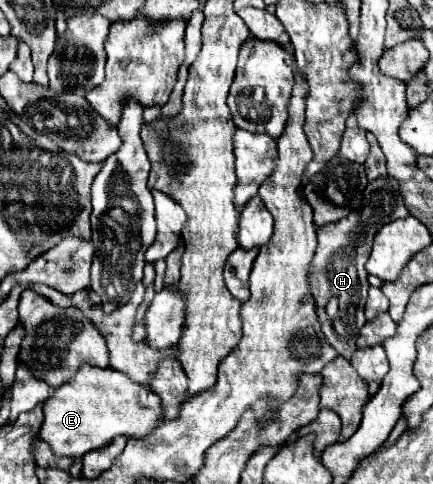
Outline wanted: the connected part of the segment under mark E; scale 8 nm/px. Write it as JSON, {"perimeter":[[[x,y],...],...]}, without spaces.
{"perimeter":[[[81,366],[79,374],[71,378],[67,384],[57,388],[53,396],[49,396],[43,402],[43,424],[39,430],[39,438],[51,444],[57,456],[69,456],[69,458],[81,458],[83,454],[105,448],[113,442],[117,436],[127,438],[145,438],[149,436],[165,418],[163,418],[163,404],[161,398],[147,386],[133,382],[127,374],[113,370],[113,368],[97,368],[97,366]]]}

